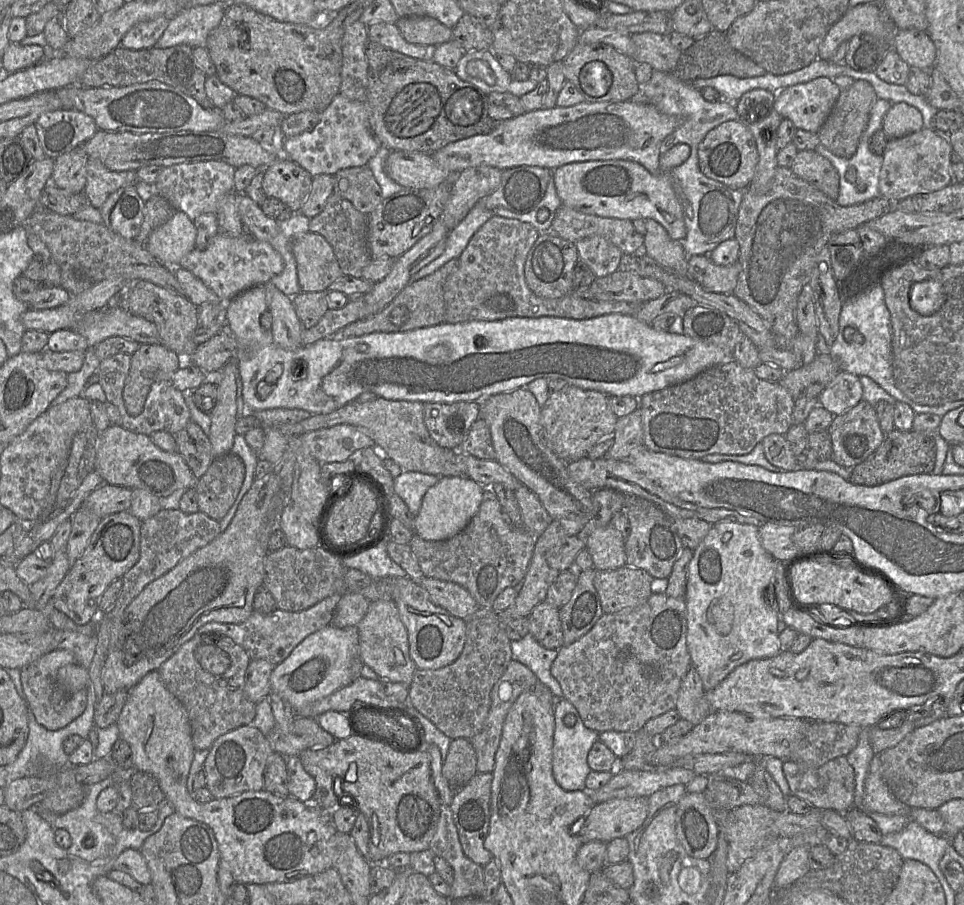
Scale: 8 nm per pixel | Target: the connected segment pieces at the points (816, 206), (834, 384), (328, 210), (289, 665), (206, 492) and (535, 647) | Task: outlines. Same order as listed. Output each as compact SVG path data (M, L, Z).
M777 167L774 184L766 194L743 190L734 238L740 246L738 263L741 272L733 295L753 309L772 331L778 348L790 348L792 340L799 333L795 312L799 294L809 283L812 268L821 249L828 241L841 232L856 229L870 220L889 211L891 202L879 196L861 204L840 206L829 199L812 184L799 178L788 167Z
M840 371L817 398L818 404L838 416L855 407L863 396L859 377Z
M332 193L324 209L310 219L309 230L322 235L333 248L339 266L345 275L361 277L364 267L371 262L368 246L368 217L337 193Z
M328 625L307 636L270 676L271 692L288 700L294 709L305 707L352 682L352 662L359 656L357 626L338 628Z
M228 453L214 458L194 486L199 511L221 520L233 505L244 478L245 465L239 456Z
M531 633L518 641L511 641L510 646L512 660L528 667L557 700L564 698L560 684L551 674L551 666L558 655L558 650L544 648Z

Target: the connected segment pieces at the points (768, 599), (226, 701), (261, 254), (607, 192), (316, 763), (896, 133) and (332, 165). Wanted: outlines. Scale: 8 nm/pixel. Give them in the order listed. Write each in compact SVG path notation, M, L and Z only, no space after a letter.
M721 522L711 526L708 534L693 551L688 565L685 592L687 607L687 649L691 664L699 674L705 692L713 690L733 670L751 660L778 655L779 614L772 597L771 583L776 560L763 548L758 527L735 522Z
M195 634L158 668L165 687L187 710L195 750L209 751L221 735L244 725L252 725L257 704L250 702L244 693L245 675L250 661L247 652L227 636Z
M219 232L204 250L195 247L184 256L179 267L193 273L224 303L227 303L247 289L270 282L272 277L282 272L284 261L268 241L232 237Z
M677 144L660 156L660 173L652 174L631 160L591 160L573 162L552 171L562 205L586 214L619 219L653 219L664 227L673 240L682 241L686 234L682 205L674 189L669 171L683 164L690 155L687 144Z
M351 734L345 739L335 740L327 747L304 750L299 758L305 771L315 780L313 803L319 808L331 812L339 806L345 806L347 799L357 802L357 811L363 813L369 823L369 862L385 863L393 853L413 853L429 849L441 808L440 797L432 779L429 754L424 748L404 753L381 742Z
M906 103L892 104L882 122L882 130L891 138L900 138L923 128L923 117L919 110Z
M340 92L321 112L319 122L312 130L295 136L282 136L282 142L280 141L280 153L306 169L312 176L334 175L344 168L366 165L380 147L380 142L370 128L366 101L349 99Z

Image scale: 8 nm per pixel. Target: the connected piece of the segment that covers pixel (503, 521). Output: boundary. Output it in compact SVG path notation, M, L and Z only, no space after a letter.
M484 489L478 512L462 531L441 541L427 541L414 534L409 546L425 577L459 584L471 594L480 608L492 609L495 599L504 589L522 583L533 556L534 543L535 538L529 532L519 530L510 523L496 495L490 489Z

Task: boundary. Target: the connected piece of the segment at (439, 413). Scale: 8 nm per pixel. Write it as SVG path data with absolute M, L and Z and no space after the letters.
M480 402L424 404L424 423L431 438L442 448L459 450L473 423L481 417Z

